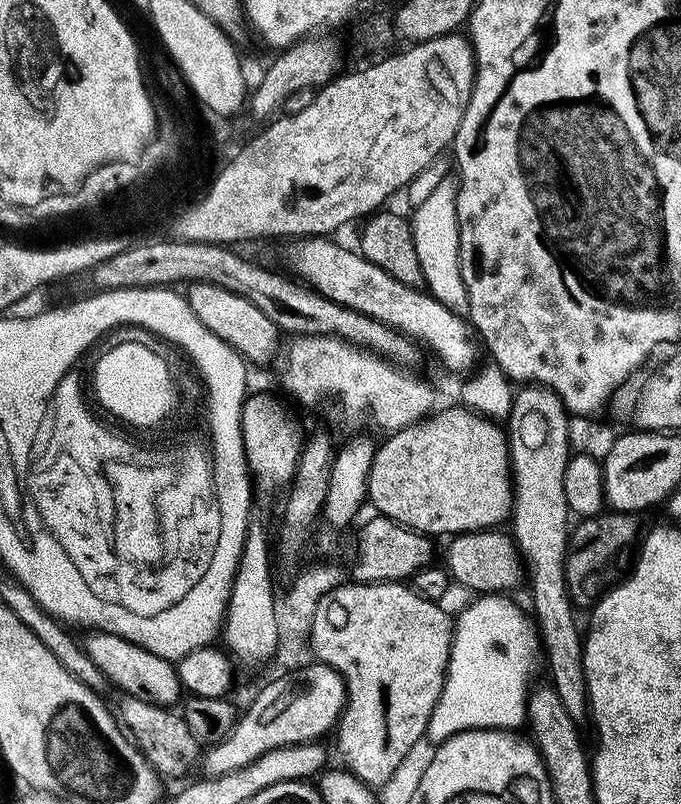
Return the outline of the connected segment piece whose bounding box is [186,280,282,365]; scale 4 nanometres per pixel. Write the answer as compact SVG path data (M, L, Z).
M197 280L189 283L187 288L186 299L190 310L198 314L198 322L202 322L202 326L206 326L210 334L218 334L218 338L222 338L222 342L229 344L237 354L244 357L249 365L268 364L272 359L277 359L282 348L281 333L273 321L266 318L266 314L262 314L258 306L254 306L254 302L212 284L209 280Z

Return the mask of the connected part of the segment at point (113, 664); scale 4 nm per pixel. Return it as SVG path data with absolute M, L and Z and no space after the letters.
M92 630L87 635L88 637L82 640L83 650L90 658L90 662L94 662L98 670L102 670L102 674L113 689L121 688L119 691L123 695L148 700L152 704L161 706L172 706L176 699L177 701L181 699L182 685L173 661L156 656L150 650L116 634Z

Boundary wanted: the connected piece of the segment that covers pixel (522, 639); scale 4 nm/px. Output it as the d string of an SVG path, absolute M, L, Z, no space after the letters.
M480 594L465 606L460 612L460 617L457 615L454 620L452 630L452 648L448 651L448 672L444 675L444 689L438 698L438 702L434 706L434 710L428 719L428 730L426 736L433 741L437 746L444 743L445 740L451 738L459 732L469 732L472 728L498 728L501 730L516 730L519 729L519 724L523 725L526 720L526 701L528 698L530 683L528 684L528 675L531 674L531 664L536 660L536 652L538 656L538 636L530 627L530 620L520 613L520 608L514 601L508 600L504 594Z

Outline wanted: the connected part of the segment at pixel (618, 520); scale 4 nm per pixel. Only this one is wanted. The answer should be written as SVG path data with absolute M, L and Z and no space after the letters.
M601 511L596 516L585 516L580 525L573 527L568 533L568 549L564 555L564 583L568 586L568 594L573 605L591 605L597 599L598 591L592 585L592 579L631 542L637 539L641 531L635 515L630 512Z

